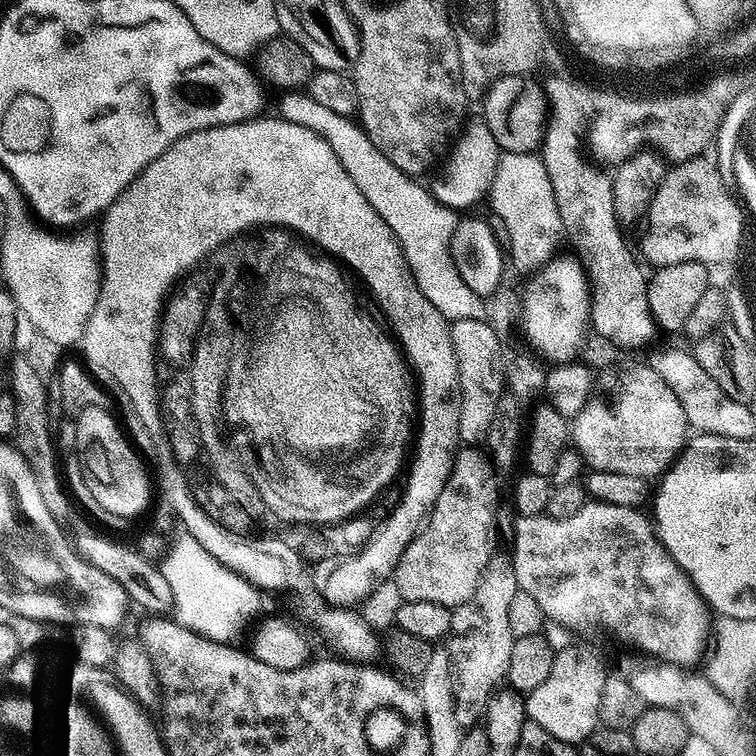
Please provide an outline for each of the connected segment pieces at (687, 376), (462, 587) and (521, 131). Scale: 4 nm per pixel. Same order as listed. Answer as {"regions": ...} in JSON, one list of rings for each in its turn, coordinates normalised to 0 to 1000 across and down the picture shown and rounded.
{"regions":[[[[868,460],[854,472],[854,480],[884,512],[892,516],[893,524],[902,533],[910,562],[917,570],[926,574],[950,574],[952,578],[963,579],[993,578],[996,544],[989,534],[966,526],[950,511],[950,505],[930,489],[911,462],[907,464],[902,460]]],[[[614,590],[598,612],[595,632],[579,653],[561,697],[532,728],[521,758],[530,795],[579,796],[601,806],[632,780],[632,770],[656,725],[656,671],[661,667],[657,615],[634,591]]],[[[702,99],[665,101],[655,106],[639,128],[639,163],[646,165],[648,177],[669,201],[709,201],[720,189],[720,165],[725,152],[725,134],[720,130],[718,115],[704,107]]]]}

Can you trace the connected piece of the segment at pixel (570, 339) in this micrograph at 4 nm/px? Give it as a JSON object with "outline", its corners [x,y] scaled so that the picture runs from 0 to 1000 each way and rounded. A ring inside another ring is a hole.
{"outline":[[[753,341],[734,349],[718,361],[721,365],[700,386],[692,388],[693,438],[698,442],[697,454],[721,478],[749,479],[755,475],[753,467],[762,466],[774,448],[780,429],[780,388],[778,366],[766,344]]]}

